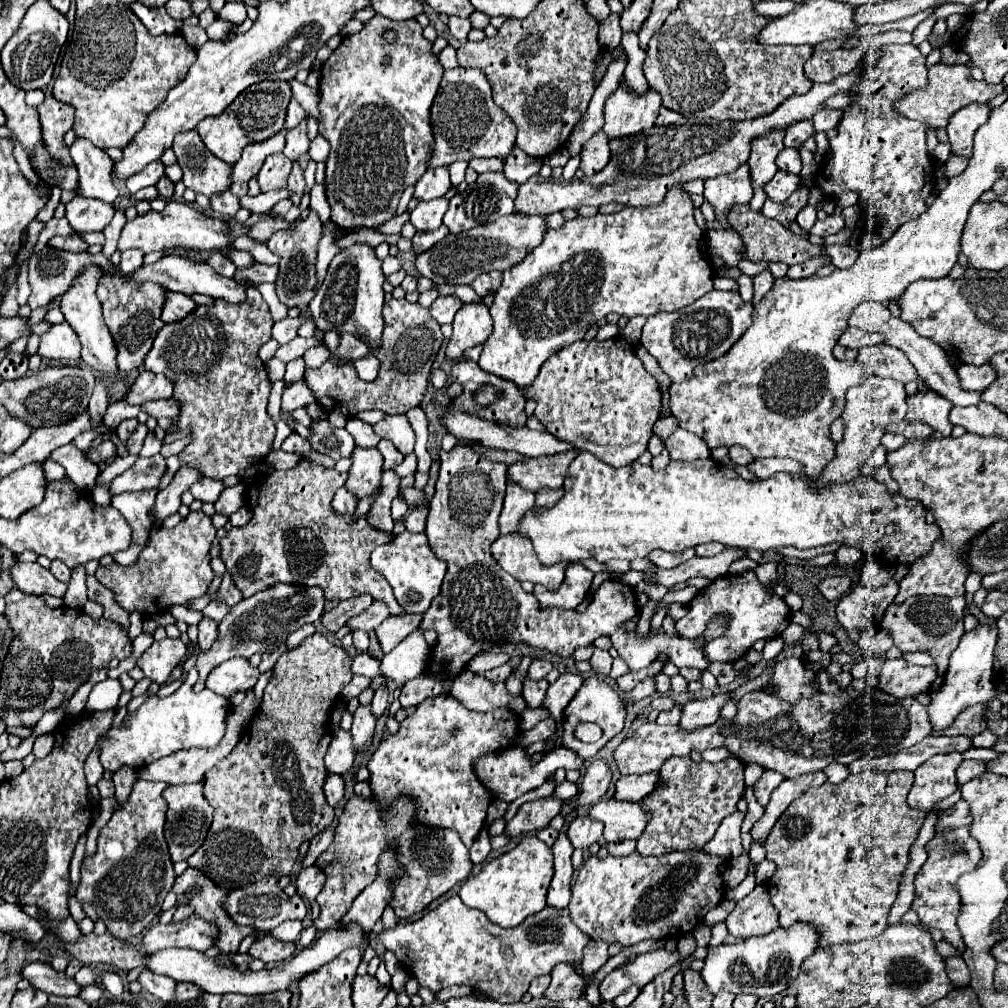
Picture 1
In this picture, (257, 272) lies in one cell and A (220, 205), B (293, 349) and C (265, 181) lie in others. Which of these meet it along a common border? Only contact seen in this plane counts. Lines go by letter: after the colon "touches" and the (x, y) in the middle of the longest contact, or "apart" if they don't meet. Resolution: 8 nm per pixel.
A: apart
B: apart
C: apart

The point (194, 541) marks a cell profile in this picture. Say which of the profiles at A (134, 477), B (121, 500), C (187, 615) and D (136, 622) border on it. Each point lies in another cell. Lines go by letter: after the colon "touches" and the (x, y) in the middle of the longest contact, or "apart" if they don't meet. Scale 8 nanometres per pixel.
A: apart
B: touches (139, 552)
C: touches (178, 604)
D: touches (138, 611)

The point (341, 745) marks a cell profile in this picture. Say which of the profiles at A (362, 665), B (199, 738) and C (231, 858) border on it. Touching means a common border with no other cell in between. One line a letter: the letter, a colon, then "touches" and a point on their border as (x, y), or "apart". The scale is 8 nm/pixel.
A: apart
B: apart
C: touches (326, 752)

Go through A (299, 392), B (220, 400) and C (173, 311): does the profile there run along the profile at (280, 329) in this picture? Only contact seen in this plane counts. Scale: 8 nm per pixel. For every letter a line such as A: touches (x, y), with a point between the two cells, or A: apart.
A: apart
B: touches (271, 330)
C: apart

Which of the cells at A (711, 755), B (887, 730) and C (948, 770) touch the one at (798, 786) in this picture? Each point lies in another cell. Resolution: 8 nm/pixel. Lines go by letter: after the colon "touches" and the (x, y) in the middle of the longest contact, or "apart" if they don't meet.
A: apart
B: touches (804, 773)
C: apart

